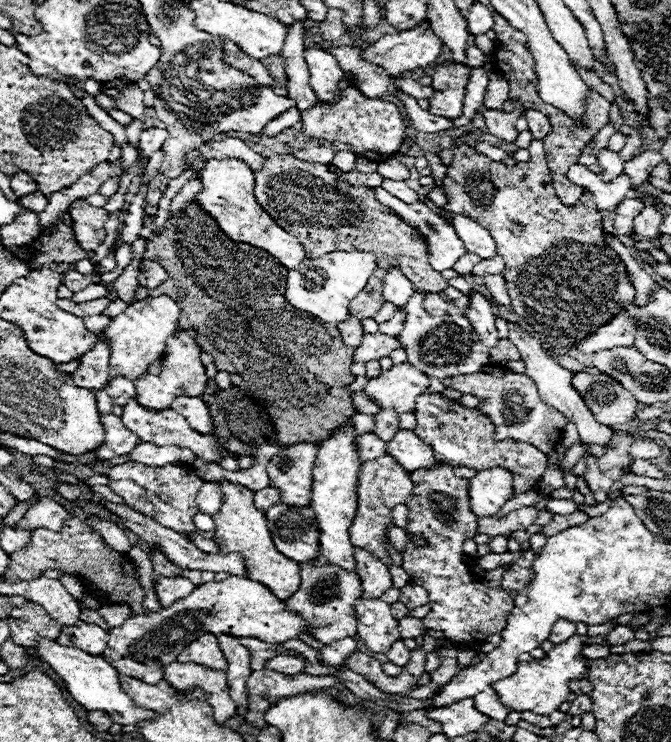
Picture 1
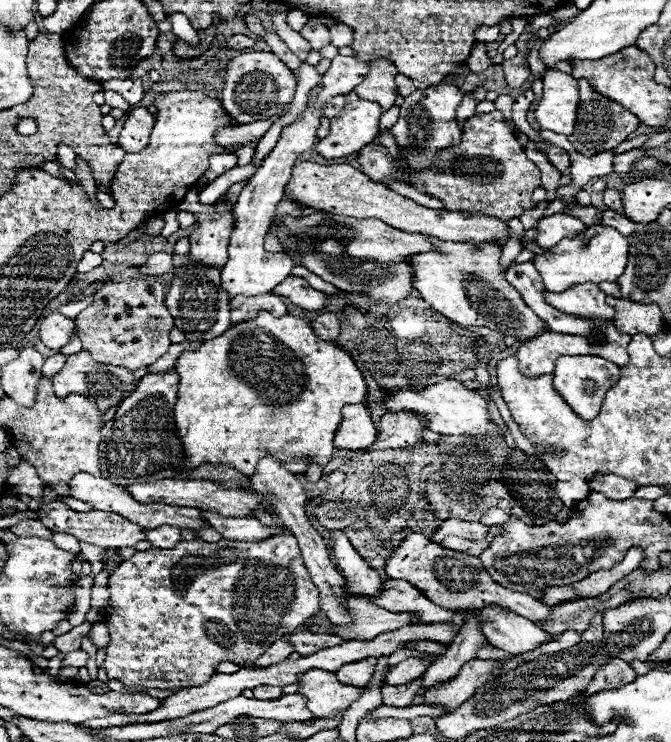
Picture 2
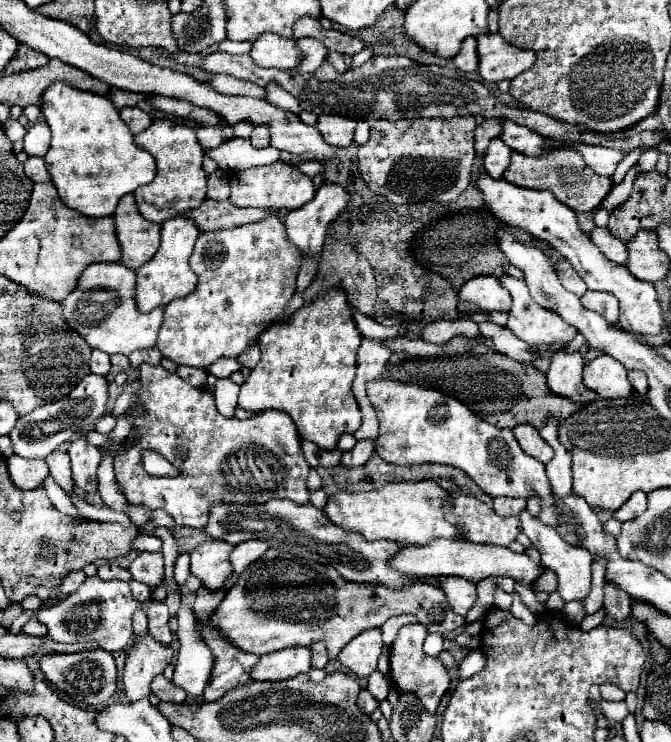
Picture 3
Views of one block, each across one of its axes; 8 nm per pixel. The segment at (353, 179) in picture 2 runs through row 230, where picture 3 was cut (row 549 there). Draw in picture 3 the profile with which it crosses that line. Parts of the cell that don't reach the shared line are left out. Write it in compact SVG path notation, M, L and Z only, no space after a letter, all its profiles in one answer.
M438 538L428 546L406 546L406 550L398 552L396 558L390 562L394 568L404 570L408 574L418 576L460 576L470 582L480 582L488 576L510 576L520 584L534 584L546 568L538 562L532 562L526 552L516 554L510 548L502 546L488 546L488 544L472 544L468 540L446 540Z

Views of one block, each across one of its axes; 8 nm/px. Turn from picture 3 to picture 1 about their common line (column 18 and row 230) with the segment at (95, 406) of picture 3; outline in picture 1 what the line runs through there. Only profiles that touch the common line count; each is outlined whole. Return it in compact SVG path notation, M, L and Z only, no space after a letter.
M380 186L376 188L376 196L392 212L398 212L398 216L402 216L402 220L416 226L418 232L426 238L428 250L430 250L430 266L436 272L452 268L458 262L458 258L462 258L466 254L466 248L464 248L462 240L458 238L454 226L448 224L438 214L430 212L430 208L426 204L420 204L420 202L406 204L402 200L398 200L396 196L388 194Z

